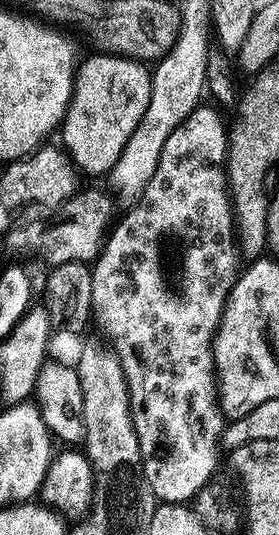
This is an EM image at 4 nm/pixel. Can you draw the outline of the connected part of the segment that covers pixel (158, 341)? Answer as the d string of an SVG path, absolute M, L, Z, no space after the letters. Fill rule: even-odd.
M198 107L193 110L171 135L167 135L167 143L163 147L163 155L159 155L159 167L155 175L151 175L151 183L143 191L136 205L128 210L129 213L121 223L108 234L107 240L102 244L97 260L92 262L93 278L91 279L91 303L93 304L92 320L101 328L103 336L109 340L108 348L117 357L122 365L123 375L126 376L127 387L130 393L130 415L133 417L135 435L138 436L141 448L141 461L147 466L147 482L150 483L158 502L179 505L194 500L198 491L204 487L213 474L218 472L217 449L221 445L221 432L224 431L227 421L217 404L217 379L213 372L213 336L221 322L221 312L225 301L229 297L231 287L237 281L239 268L239 254L237 239L233 224L233 204L229 202L229 184L225 182L225 152L229 146L229 134L226 122L221 122L218 110Z

